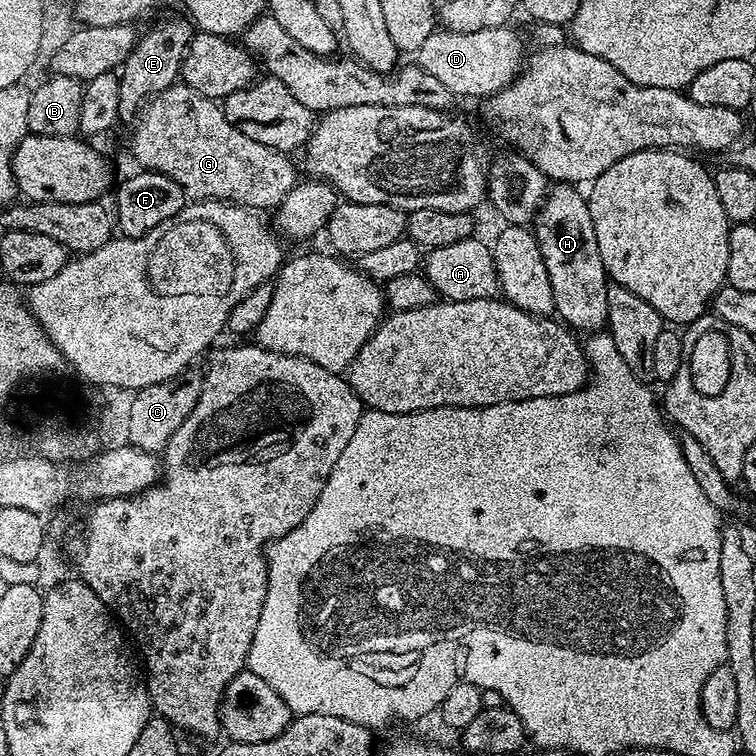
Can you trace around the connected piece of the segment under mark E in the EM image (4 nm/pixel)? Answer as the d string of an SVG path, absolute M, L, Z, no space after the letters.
M179 15L168 16L156 23L145 35L143 33L121 65L118 74L121 121L131 121L137 109L148 99L177 83L185 50L194 35L192 22L185 15Z

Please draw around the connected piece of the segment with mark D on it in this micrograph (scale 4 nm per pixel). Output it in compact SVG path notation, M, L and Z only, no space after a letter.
M511 27L458 34L442 28L432 32L414 54L415 63L437 77L455 97L487 98L512 83L523 69L526 51Z

